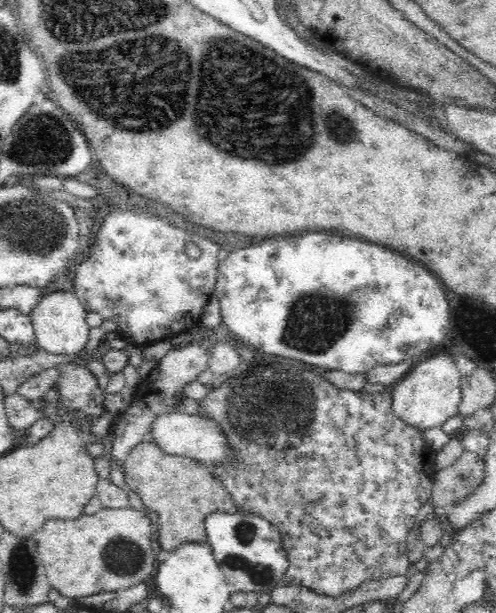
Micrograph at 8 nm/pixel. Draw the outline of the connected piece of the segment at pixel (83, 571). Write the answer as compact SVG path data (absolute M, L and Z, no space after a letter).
M103 508L93 515L81 514L77 519L47 519L35 535L38 554L46 569L48 582L63 597L89 597L104 591L119 591L145 581L155 573L158 564L158 550L151 539L151 519L145 511L127 508Z

